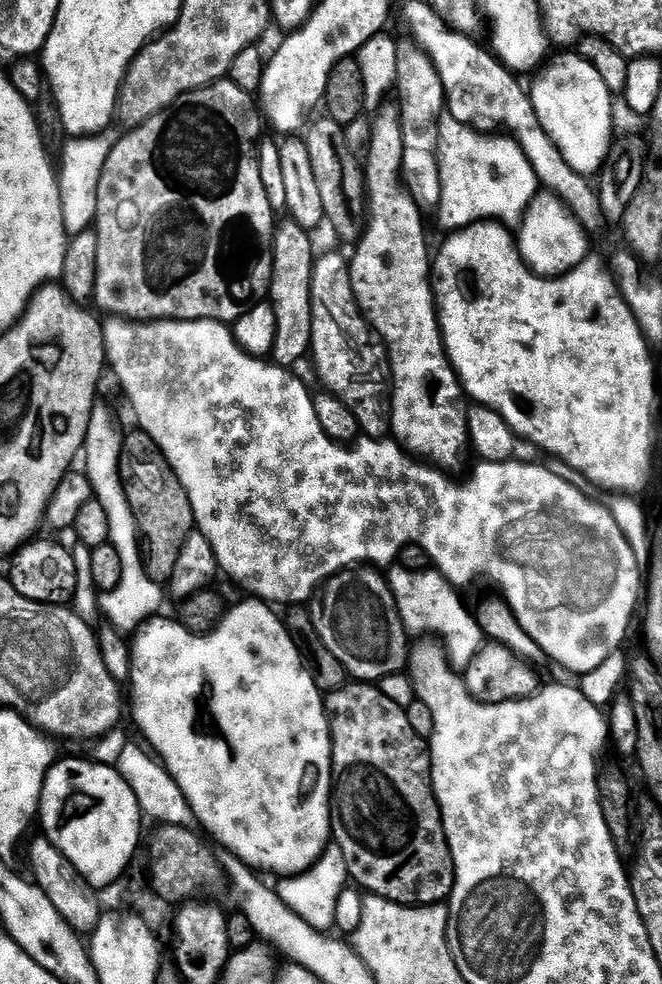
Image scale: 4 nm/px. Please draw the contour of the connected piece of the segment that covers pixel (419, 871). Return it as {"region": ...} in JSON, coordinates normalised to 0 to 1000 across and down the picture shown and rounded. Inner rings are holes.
{"region":[[[527,693],[508,703],[494,704],[492,707],[495,743],[502,746],[502,772],[498,778],[505,795],[520,795],[517,799],[512,799],[514,807],[511,807],[511,811],[520,811],[520,813],[517,813],[520,819],[523,819],[523,813],[529,813],[532,809],[541,811],[541,833],[538,833],[541,837],[535,837],[535,839],[520,839],[520,832],[509,828],[505,833],[505,854],[506,857],[517,862],[517,869],[526,881],[527,891],[530,891],[533,895],[538,893],[545,899],[541,897],[538,898],[542,899],[551,908],[563,911],[576,911],[597,919],[613,919],[618,921],[671,919],[683,909],[689,885],[686,884],[683,869],[680,868],[680,860],[674,856],[674,843],[668,835],[665,820],[662,819],[659,808],[653,802],[653,765],[648,757],[644,755],[642,749],[625,746],[625,738],[619,738],[615,718],[612,718],[609,714],[604,716],[595,708],[585,707],[574,699],[579,698],[569,697],[562,693]],[[595,815],[604,815],[604,817],[610,817],[613,821],[619,821],[619,829],[622,829],[622,827],[637,827],[637,829],[625,829],[625,831],[631,831],[631,833],[622,833],[622,835],[628,835],[634,841],[628,841],[628,843],[625,843],[625,841],[622,841],[622,843],[613,841],[613,846],[610,846],[610,831],[595,831],[595,823],[598,823],[598,821],[595,821]]]}

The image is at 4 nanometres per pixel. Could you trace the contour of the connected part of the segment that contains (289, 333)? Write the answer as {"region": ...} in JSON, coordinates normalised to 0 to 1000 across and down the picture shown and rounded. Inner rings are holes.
{"region":[[[440,222],[431,223],[431,225],[424,229],[423,227],[418,229],[412,241],[412,275],[408,282],[411,302],[408,302],[408,307],[418,321],[418,340],[423,347],[417,350],[411,360],[421,373],[438,374],[458,361],[464,361],[470,351],[470,284],[476,256],[470,254],[467,235]]]}

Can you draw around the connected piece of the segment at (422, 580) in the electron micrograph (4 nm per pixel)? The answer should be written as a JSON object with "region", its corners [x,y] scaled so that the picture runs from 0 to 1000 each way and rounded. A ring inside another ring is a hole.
{"region":[[[592,575],[585,578],[583,588],[595,604],[595,612],[604,621],[604,631],[618,643],[657,644],[672,651],[689,650],[693,646],[721,645],[721,627],[711,621],[707,623],[695,615],[693,604],[696,603],[684,597],[675,586],[659,579],[654,579],[656,581],[621,581],[616,577],[598,576]]]}

